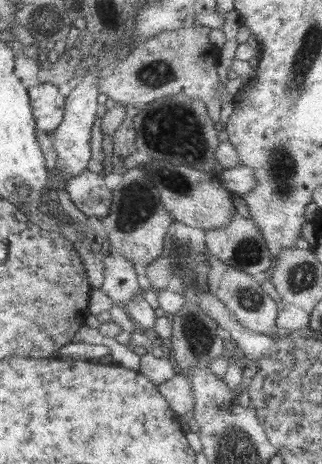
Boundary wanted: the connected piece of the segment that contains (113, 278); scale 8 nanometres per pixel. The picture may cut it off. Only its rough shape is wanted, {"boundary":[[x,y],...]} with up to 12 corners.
{"boundary":[[113,250],[105,258],[103,292],[127,307],[142,292],[138,270]]}

